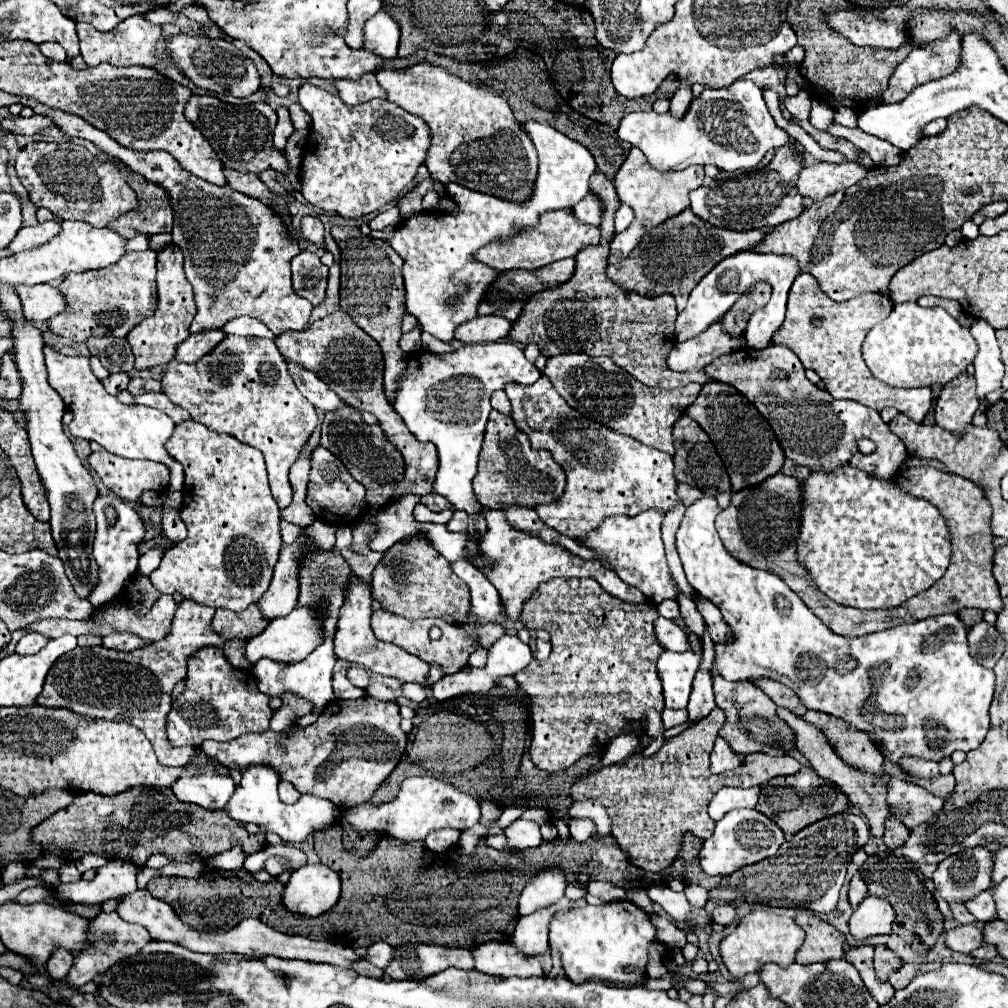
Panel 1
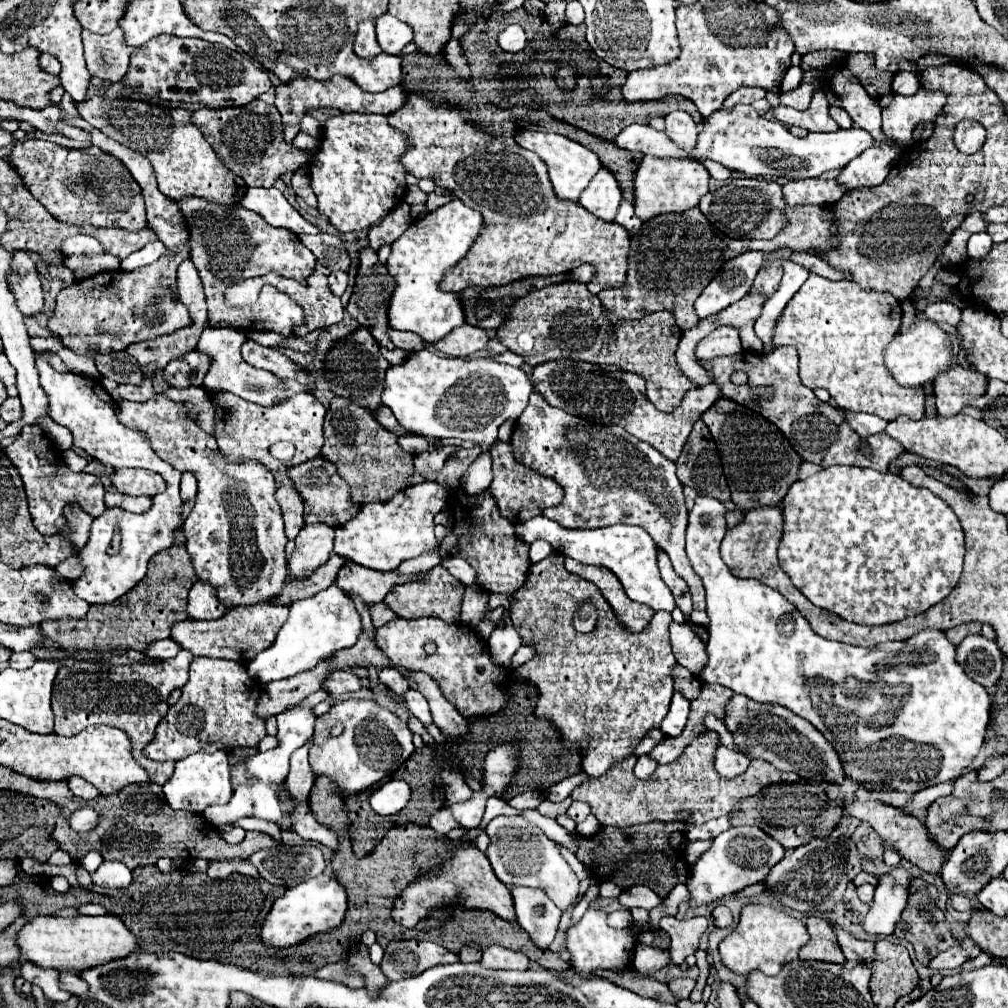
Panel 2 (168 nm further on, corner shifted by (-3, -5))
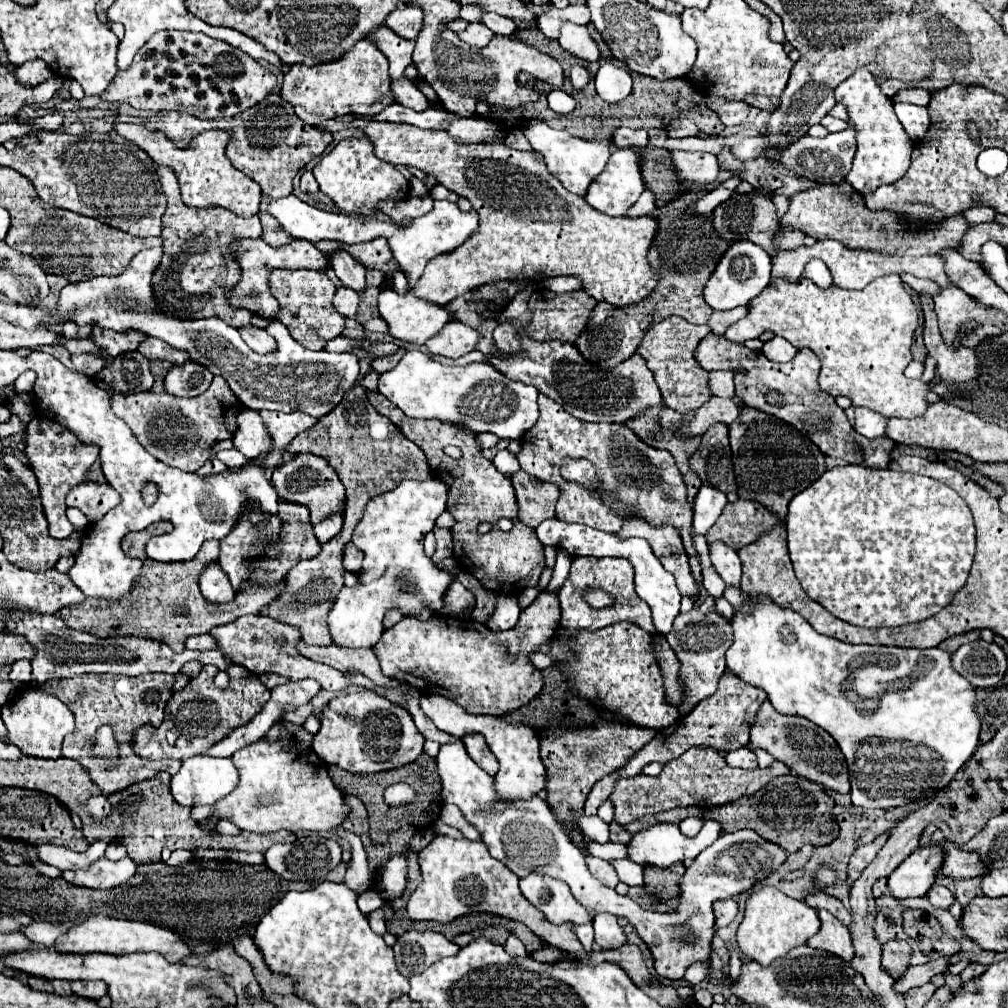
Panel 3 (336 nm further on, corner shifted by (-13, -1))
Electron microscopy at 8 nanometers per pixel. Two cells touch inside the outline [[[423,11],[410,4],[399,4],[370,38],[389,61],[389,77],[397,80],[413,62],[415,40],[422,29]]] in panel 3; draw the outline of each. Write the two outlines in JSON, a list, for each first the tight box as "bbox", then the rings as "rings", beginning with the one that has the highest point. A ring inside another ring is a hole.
[{"bbox":[384,4,423,41],"rings":[[[399,4],[384,21],[384,26],[391,29],[395,35],[406,39],[407,41],[415,41],[422,29],[423,11],[420,7],[410,4]]]},{"bbox":[367,25,415,80],"rings":[[[384,25],[375,29],[373,33],[369,33],[367,37],[388,58],[389,77],[394,80],[400,78],[404,74],[406,67],[413,62],[412,53],[415,41],[402,39]]]}]

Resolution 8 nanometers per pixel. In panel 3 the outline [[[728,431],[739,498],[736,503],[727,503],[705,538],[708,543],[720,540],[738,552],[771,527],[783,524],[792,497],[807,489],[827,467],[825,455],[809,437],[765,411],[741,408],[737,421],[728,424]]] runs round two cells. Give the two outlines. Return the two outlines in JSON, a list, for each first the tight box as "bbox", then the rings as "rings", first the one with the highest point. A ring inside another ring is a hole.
[{"bbox":[728,408,827,520],"rings":[[[741,408],[737,421],[728,424],[728,431],[737,495],[760,503],[781,520],[787,516],[792,497],[807,489],[827,469],[825,455],[809,437],[765,411]]]},{"bbox":[705,498,783,552],"rings":[[[738,498],[736,503],[727,503],[718,520],[706,532],[705,538],[708,543],[720,540],[738,552],[738,549],[744,547],[744,545],[749,545],[749,543],[757,540],[757,538],[761,538],[763,533],[768,532],[771,527],[778,524],[783,524],[783,520],[770,513],[760,503],[754,500]]]}]

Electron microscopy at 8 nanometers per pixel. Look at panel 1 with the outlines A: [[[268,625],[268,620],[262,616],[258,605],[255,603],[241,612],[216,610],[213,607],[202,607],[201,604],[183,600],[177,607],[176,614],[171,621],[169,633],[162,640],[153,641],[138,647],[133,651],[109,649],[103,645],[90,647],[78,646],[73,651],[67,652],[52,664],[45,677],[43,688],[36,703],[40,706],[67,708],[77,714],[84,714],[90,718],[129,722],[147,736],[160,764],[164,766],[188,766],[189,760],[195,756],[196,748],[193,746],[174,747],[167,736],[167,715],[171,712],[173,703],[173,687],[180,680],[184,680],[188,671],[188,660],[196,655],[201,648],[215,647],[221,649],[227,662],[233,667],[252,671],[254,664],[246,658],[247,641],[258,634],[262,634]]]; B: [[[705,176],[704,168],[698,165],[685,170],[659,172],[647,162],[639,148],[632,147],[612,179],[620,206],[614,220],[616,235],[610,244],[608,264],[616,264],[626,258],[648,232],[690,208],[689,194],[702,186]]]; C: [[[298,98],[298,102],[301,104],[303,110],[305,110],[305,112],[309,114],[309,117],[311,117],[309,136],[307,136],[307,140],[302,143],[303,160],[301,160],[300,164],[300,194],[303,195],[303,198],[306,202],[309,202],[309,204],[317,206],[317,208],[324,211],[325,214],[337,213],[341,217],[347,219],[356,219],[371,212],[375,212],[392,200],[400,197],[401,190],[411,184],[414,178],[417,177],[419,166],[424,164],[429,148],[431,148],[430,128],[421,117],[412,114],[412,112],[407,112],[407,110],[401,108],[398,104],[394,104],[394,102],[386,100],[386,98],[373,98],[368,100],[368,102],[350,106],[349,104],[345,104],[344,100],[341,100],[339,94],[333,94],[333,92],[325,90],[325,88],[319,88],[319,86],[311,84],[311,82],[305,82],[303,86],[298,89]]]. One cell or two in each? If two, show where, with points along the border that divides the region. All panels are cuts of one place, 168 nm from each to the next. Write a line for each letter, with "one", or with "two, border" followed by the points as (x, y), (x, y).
A: two, border (217, 610), (212, 616), (212, 629), (226, 638), (242, 638), (247, 640)
B: two, border (620, 203), (626, 204), (632, 210), (633, 218), (622, 231), (616, 234)
C: one

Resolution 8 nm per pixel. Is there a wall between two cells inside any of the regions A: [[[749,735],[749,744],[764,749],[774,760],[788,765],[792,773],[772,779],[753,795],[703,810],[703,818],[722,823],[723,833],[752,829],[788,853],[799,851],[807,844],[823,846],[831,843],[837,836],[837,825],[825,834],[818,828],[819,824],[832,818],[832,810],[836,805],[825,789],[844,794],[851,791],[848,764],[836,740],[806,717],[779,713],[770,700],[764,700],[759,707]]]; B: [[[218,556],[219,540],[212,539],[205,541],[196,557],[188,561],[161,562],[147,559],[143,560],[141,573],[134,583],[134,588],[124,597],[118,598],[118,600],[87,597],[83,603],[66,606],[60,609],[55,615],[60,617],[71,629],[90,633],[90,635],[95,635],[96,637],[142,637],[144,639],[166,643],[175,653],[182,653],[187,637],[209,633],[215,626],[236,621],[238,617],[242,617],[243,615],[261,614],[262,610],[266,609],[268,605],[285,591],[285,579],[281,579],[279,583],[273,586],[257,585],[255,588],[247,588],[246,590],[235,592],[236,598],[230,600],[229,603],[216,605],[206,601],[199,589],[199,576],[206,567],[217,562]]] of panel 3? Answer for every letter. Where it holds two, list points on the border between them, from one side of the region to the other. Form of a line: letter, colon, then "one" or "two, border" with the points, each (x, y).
A: two, border (792, 773), (794, 772), (804, 778), (817, 782), (825, 788)
B: one

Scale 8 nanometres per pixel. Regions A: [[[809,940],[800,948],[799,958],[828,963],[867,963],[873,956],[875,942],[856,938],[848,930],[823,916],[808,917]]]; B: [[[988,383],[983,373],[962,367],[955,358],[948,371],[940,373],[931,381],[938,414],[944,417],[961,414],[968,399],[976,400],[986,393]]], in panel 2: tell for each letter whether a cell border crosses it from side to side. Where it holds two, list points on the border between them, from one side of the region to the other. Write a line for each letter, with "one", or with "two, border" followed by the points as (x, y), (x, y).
A: two, border (829, 921), (841, 953), (847, 962)
B: one

